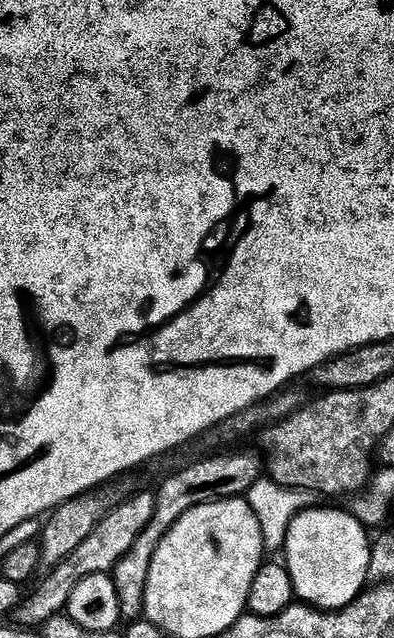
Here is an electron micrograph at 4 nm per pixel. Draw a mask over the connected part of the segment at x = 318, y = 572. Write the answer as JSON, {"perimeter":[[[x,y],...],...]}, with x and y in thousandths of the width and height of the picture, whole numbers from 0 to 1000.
{"perimeter":[[[784,795],[739,817],[718,865],[751,936],[794,953],[853,959],[906,940],[931,922],[942,843],[931,828],[873,796]]]}

